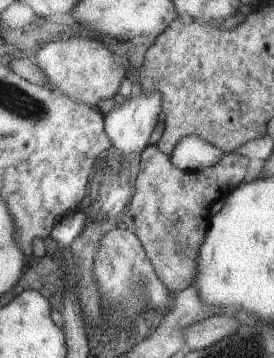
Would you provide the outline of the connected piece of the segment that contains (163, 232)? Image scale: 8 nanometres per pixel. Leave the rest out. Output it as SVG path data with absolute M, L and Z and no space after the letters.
M147 145L140 153L139 172L134 179L134 189L131 192L130 205L123 226L130 233L134 233L142 244L146 257L150 260L156 277L170 289L172 293L186 289L192 283L196 275L196 263L198 263L198 247L204 239L204 233L208 230L212 217L210 209L215 207L215 201L227 196L231 190L247 179L247 166L251 163L250 158L233 152L225 153L218 163L210 167L198 169L198 171L182 171L174 167L169 156L164 155L157 145Z

